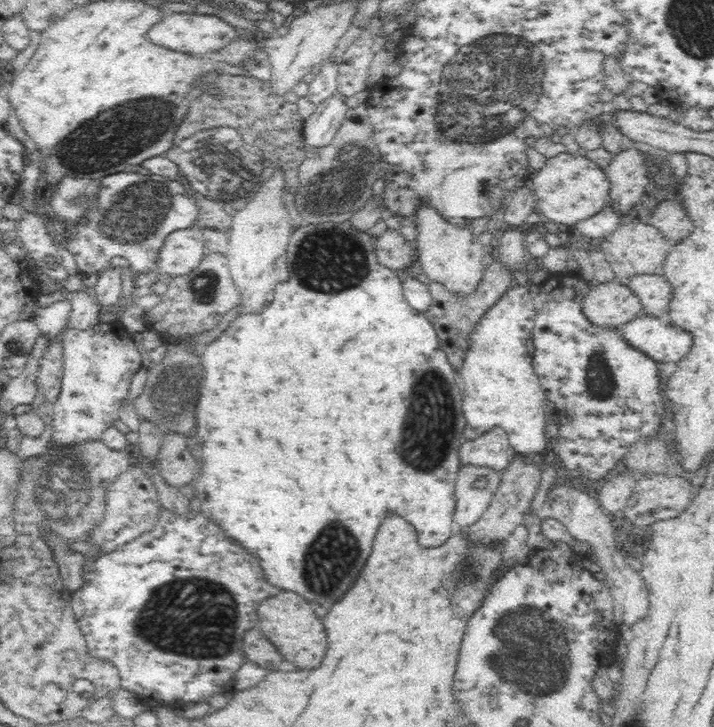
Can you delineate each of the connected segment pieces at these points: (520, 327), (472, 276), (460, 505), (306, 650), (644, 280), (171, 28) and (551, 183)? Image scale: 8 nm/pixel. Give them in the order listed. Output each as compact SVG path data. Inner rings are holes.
M515 285L506 290L474 325L470 348L460 368L464 416L468 424L480 435L491 428L502 427L508 434L510 447L524 456L544 450L547 443L544 427L550 419L549 414L544 414L547 396L538 384L538 376L532 368L532 360L526 356L528 352L524 344L524 340L530 338L536 318L535 295L531 286Z
M428 205L419 206L415 224L419 230L414 243L416 260L426 273L427 282L440 283L452 294L464 297L476 290L482 280L488 253L470 227L448 223L436 209Z
M460 465L455 480L454 524L466 528L475 523L491 506L501 473L478 465Z
M275 590L275 593L257 608L259 625L262 632L274 643L274 648L281 652L285 660L296 668L314 668L316 660L326 654L326 629L322 618L314 613L312 604L298 593ZM314 656L314 658L312 658Z
M638 273L625 283L640 299L643 314L661 317L668 312L673 290L664 275Z
M166 12L165 18L146 34L152 43L189 55L212 55L230 44L236 38L238 30L216 16L202 14Z
M580 152L562 153L550 157L545 165L535 171L531 179L536 196L536 211L561 227L574 226L595 216L610 202L610 181L603 168Z

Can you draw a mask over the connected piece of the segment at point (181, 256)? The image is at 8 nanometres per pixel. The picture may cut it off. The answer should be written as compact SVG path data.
M199 227L172 232L160 250L159 272L165 277L178 277L194 270L204 256L203 234Z

